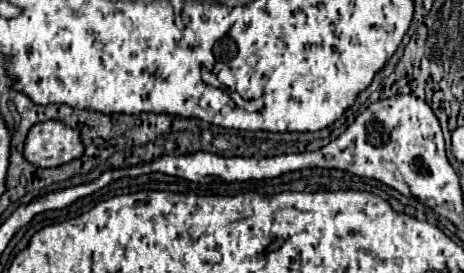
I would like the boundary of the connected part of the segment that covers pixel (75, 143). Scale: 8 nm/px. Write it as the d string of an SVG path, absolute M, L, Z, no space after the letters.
M47 120L29 130L23 156L39 168L57 168L81 158L81 152L85 152L81 132L59 120Z

